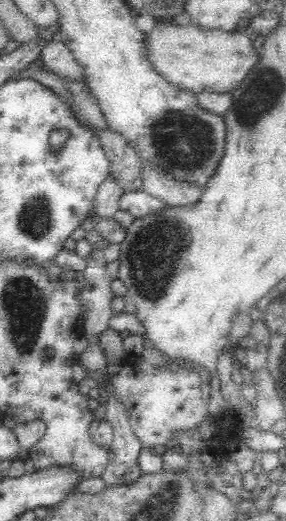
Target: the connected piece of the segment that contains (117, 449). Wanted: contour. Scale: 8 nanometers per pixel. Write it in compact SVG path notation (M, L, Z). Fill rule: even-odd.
M111 390L105 420L112 425L114 438L107 448L107 465L101 478L112 488L138 483L145 475L140 463L140 452L143 446L133 433L124 407L115 401Z

